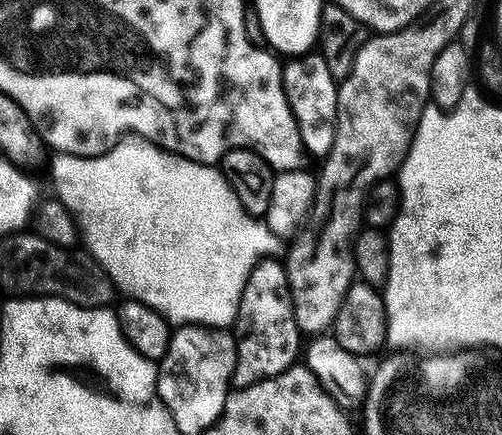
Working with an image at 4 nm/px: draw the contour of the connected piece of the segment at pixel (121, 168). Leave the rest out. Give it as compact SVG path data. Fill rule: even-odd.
M128 135L120 137L119 142L112 149L108 149L100 157L74 157L71 153L56 152L55 162L51 165L51 177L55 180L58 200L63 202L66 209L75 217L75 224L84 241L86 252L95 258L95 262L107 272L107 277L120 294L126 295L132 301L140 301L153 307L163 317L172 323L186 323L189 325L210 325L212 327L234 326L239 315L239 300L243 294L245 283L249 275L255 270L260 261L280 256L279 245L281 239L260 218L247 213L245 207L237 199L233 187L223 175L222 168L211 163L191 161L188 157L181 157L177 153L170 153L168 149L161 149L151 144L144 137Z

